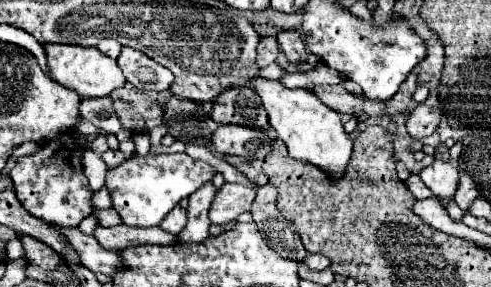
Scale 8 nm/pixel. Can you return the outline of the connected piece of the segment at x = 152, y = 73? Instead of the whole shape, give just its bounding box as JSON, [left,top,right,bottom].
[117,48,173,90]

